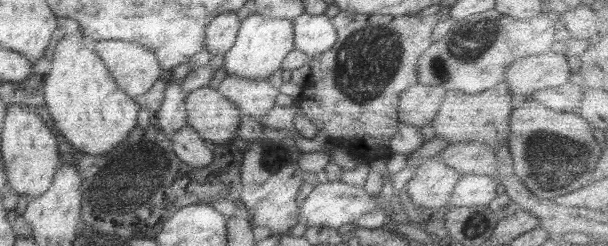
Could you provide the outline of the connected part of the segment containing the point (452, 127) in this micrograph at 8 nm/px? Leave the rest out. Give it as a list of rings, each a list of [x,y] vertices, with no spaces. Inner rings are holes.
[[[502,83],[489,87],[480,93],[466,95],[460,91],[446,91],[441,99],[441,104],[432,119],[434,138],[446,143],[458,141],[478,141],[488,149],[496,151],[508,137],[508,113],[510,113],[510,93]],[[504,129],[504,131],[500,131]]]

